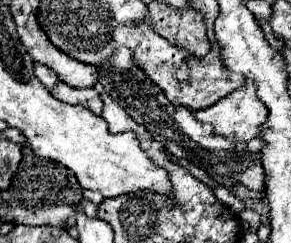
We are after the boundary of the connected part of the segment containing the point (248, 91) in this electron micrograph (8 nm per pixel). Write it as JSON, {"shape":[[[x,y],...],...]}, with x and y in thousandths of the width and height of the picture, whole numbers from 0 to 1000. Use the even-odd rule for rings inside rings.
{"shape":[[[873,337],[845,346],[763,403],[722,444],[660,453],[687,502],[722,502],[742,560],[770,560],[790,584],[852,584],[900,543],[921,453],[880,395]]]}

